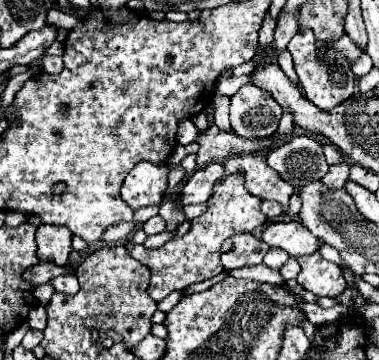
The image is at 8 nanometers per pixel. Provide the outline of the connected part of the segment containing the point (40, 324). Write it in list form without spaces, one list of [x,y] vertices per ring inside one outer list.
[[[37,305],[29,311],[29,317],[27,317],[27,323],[31,329],[39,329],[43,331],[47,327],[47,311],[43,305]]]

